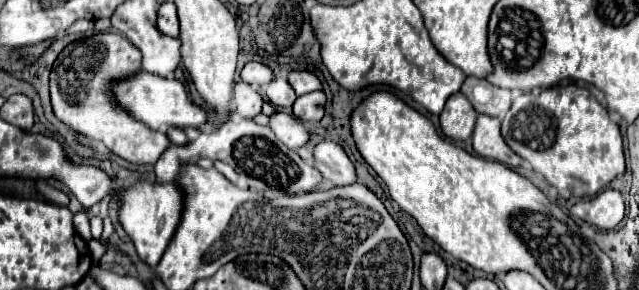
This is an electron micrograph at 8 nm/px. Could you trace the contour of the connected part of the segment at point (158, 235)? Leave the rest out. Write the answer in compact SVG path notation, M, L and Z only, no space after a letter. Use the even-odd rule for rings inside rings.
M137 183L135 187L123 193L123 205L119 211L119 221L125 227L127 235L133 239L139 257L149 265L155 267L165 253L177 225L181 219L183 209L183 193L175 183L167 185L151 185L151 183Z

